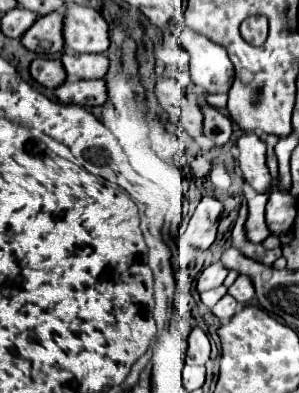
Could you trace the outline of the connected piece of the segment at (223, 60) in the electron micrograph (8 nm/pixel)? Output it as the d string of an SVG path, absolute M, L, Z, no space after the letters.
M182 28L180 44L190 54L190 76L196 86L202 86L208 94L230 90L234 66L222 46L188 28Z

